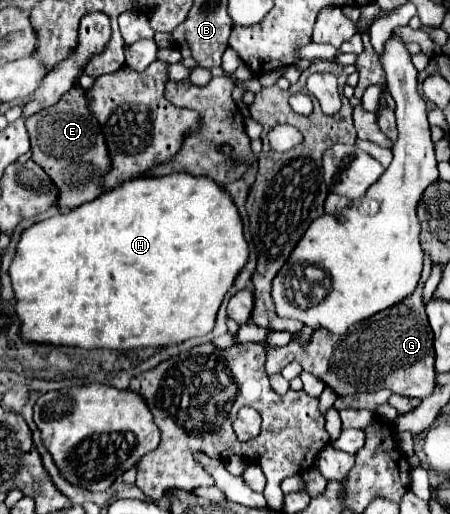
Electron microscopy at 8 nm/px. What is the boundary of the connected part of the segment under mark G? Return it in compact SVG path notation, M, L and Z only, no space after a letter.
M428 270L422 274L412 296L402 302L366 318L364 322L354 324L346 334L336 336L326 330L314 330L308 344L300 346L298 336L292 338L290 344L282 347L271 347L265 342L270 330L255 324L244 324L236 334L222 334L212 344L218 348L228 348L232 344L258 342L266 348L265 370L268 376L280 373L286 364L300 362L302 368L316 378L320 378L326 386L330 386L338 396L350 396L360 390L380 390L388 388L394 394L410 396L410 398L426 398L434 390L434 346L432 346L432 328L428 326L428 318L422 302L422 286L428 278Z

